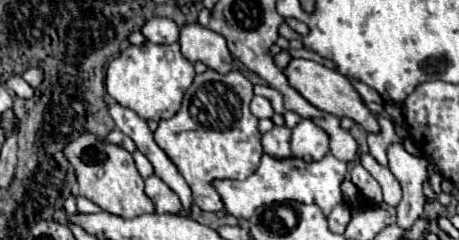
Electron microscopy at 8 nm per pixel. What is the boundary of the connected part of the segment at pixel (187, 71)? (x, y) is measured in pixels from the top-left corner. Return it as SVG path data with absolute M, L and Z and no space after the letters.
M152 44L124 48L106 70L106 90L122 106L134 110L144 120L172 118L182 102L184 92L194 80L194 64L180 54L180 46L174 44Z

